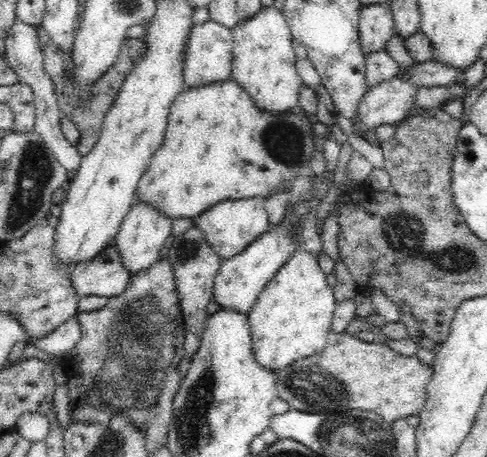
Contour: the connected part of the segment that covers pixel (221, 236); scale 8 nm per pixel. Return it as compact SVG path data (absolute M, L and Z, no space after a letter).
M265 197L230 199L217 202L214 206L207 208L194 218L194 221L220 258L229 259L243 251L252 240L270 226L268 215L267 198Z

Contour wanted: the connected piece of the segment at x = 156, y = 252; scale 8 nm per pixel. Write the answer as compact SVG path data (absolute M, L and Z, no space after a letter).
M138 199L131 206L114 238L120 249L124 267L128 268L130 273L142 271L143 268L148 268L155 260L161 258L162 245L166 242L166 238L172 235L172 220L172 217L162 213L158 207L148 201Z

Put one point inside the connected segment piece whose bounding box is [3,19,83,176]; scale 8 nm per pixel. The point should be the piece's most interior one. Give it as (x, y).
(22, 50)

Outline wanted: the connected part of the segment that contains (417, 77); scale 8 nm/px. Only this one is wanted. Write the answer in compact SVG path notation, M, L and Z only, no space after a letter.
M432 61L419 63L414 68L401 68L400 75L406 75L410 81L421 87L432 85L448 86L460 79L463 70L442 61Z

